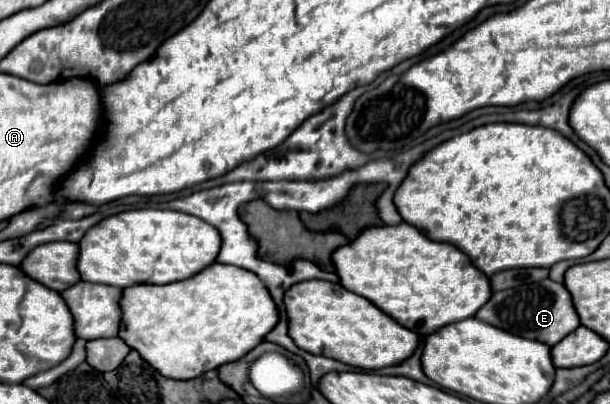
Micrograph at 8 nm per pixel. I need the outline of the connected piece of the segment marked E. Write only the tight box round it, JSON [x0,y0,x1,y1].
[475,279,579,347]

